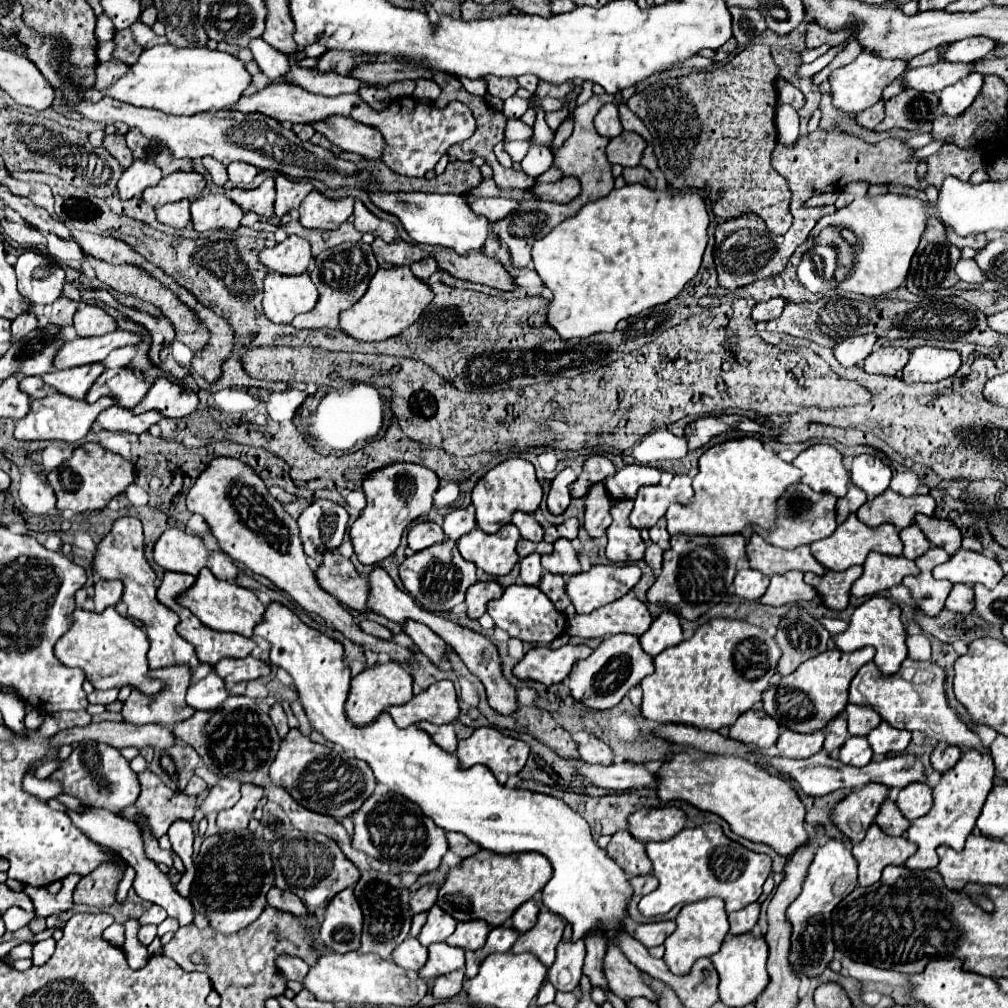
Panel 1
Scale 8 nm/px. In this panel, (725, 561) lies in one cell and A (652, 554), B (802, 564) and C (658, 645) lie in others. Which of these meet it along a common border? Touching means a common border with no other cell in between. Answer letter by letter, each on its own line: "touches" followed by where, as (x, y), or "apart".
A: touches (661, 563)
B: touches (745, 546)
C: touches (674, 612)

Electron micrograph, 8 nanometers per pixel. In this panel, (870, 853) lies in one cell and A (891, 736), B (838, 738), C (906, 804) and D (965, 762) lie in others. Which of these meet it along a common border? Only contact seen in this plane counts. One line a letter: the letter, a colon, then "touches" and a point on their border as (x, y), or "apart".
A: apart
B: apart
C: apart
D: touches (914, 853)

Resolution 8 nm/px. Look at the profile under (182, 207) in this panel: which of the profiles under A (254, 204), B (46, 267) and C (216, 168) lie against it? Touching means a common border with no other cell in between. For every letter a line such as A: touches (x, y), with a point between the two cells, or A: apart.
A: apart
B: apart
C: apart

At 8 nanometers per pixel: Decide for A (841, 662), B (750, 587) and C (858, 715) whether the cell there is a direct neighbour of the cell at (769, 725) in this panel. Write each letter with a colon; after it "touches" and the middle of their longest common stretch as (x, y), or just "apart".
A: touches (771, 716)
B: apart
C: apart

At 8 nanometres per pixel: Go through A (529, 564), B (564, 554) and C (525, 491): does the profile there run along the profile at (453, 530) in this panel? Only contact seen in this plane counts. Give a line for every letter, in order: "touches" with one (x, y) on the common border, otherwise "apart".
A: apart
B: apart
C: touches (474, 514)

